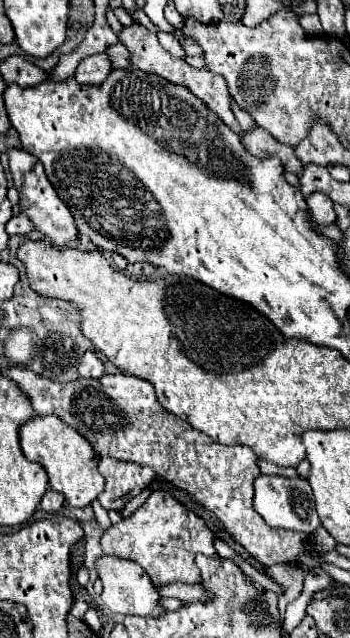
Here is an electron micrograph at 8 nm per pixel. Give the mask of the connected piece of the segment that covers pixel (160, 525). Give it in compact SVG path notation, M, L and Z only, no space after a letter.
M153 491L151 497L127 519L123 519L117 525L111 525L103 537L101 537L101 549L109 555L119 555L123 559L133 559L135 563L139 563L147 575L153 579L153 585L167 585L173 581L183 581L189 585L199 583L199 571L195 565L195 553L203 553L203 555L217 555L215 547L213 547L213 531L205 525L205 521L201 517L197 517L193 511L189 511L187 507L179 505L171 495L167 495L165 491Z

